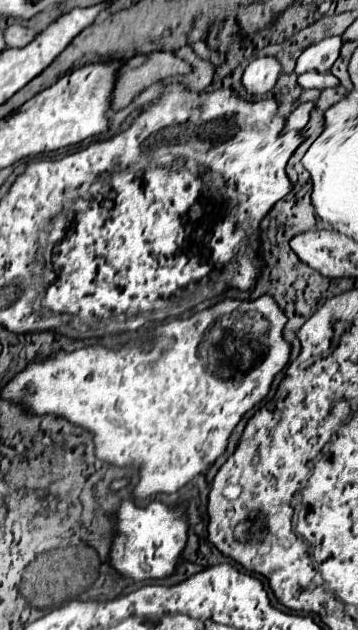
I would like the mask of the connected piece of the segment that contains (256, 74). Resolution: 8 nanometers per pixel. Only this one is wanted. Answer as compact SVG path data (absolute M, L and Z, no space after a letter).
M270 56L256 58L254 62L248 64L242 76L242 84L252 98L264 96L276 86L278 74L280 74L280 64L276 58L270 58Z

